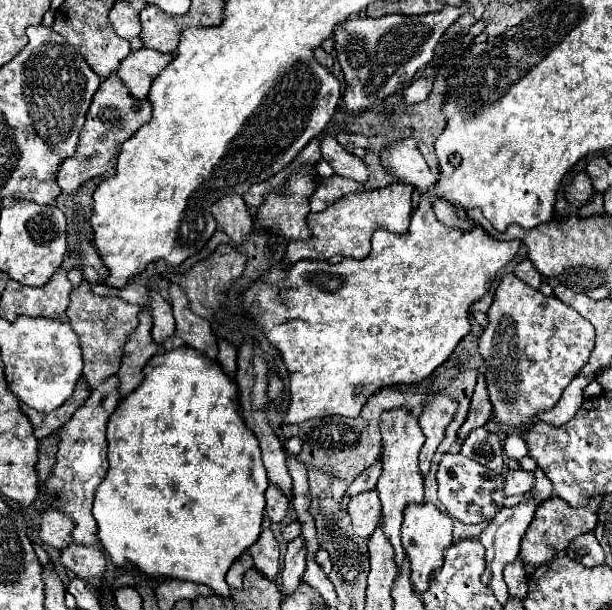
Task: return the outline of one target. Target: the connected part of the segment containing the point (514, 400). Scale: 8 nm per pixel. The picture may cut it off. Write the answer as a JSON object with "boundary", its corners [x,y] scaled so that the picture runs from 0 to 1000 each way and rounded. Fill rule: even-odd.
{"boundary":[[[827,448],[820,454],[820,464],[814,467],[807,484],[807,497],[797,507],[797,523],[801,533],[784,556],[784,582],[791,585],[794,598],[791,615],[801,657],[814,690],[850,703],[873,690],[879,674],[895,674],[899,667],[905,667],[925,631],[931,631],[931,625],[948,611],[971,569],[971,536],[915,490],[886,484],[879,474],[869,474],[837,448]]]}

